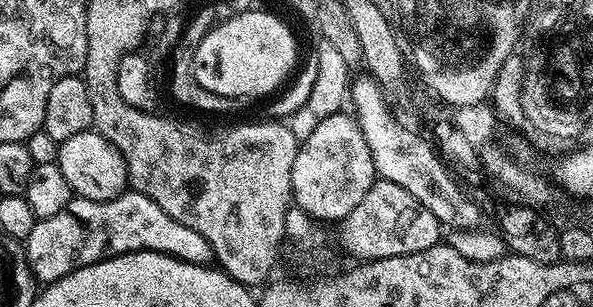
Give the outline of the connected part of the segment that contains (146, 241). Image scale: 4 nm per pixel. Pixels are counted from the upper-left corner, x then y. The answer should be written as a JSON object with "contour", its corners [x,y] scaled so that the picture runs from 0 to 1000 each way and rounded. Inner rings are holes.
{"contour":[[[212,619],[191,651],[138,651],[123,645],[91,710],[62,717],[47,779],[39,785],[40,824],[56,899],[69,928],[111,906],[126,873],[143,873],[167,847],[189,834],[209,834],[216,821],[270,821],[292,834],[312,860],[359,857],[358,805],[341,762],[307,736],[238,625]]]}

